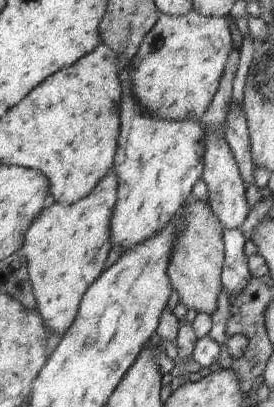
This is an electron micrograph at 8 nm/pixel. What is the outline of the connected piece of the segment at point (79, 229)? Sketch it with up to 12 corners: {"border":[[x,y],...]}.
{"border":[[118,181],[42,209],[20,252],[48,330],[71,327],[111,250]]}

